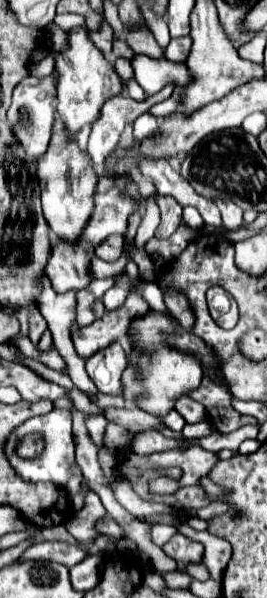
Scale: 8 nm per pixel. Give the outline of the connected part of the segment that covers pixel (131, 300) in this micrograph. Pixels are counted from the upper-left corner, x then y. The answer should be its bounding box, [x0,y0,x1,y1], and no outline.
[72,291,148,359]

